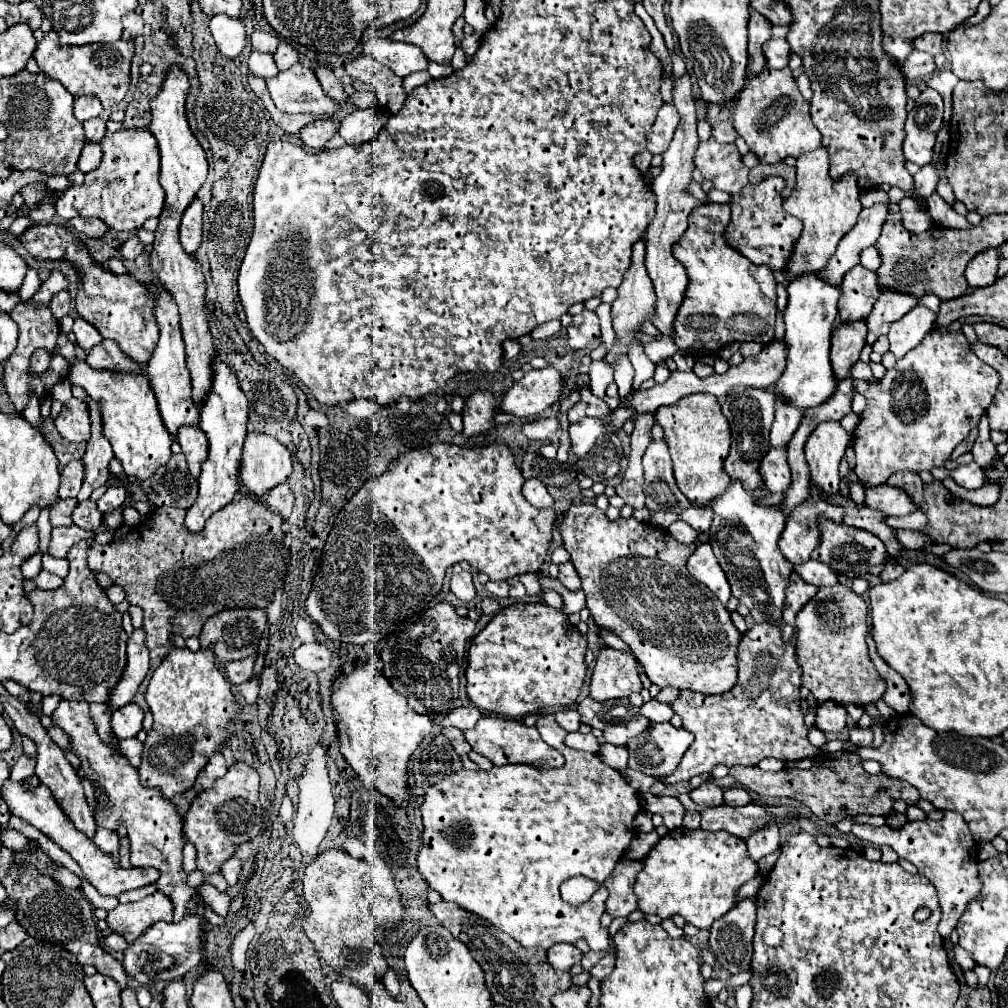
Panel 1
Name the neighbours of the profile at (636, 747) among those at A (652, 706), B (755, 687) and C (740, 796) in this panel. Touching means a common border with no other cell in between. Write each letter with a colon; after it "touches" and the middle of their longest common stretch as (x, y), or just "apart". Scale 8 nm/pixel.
A: touches (660, 721)
B: touches (683, 753)
C: apart

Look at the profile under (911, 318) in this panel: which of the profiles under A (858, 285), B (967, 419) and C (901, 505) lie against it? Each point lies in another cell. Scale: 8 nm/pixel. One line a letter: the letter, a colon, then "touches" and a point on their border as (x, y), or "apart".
A: apart
B: touches (916, 346)
C: apart

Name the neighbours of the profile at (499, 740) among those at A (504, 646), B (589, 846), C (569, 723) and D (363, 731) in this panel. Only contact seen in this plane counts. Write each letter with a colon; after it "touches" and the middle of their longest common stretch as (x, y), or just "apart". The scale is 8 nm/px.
A: touches (501, 715)
B: touches (534, 763)
C: apart
D: apart

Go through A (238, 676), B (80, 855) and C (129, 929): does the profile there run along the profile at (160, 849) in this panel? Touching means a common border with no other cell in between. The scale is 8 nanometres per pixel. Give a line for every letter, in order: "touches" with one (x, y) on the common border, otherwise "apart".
A: apart
B: touches (150, 866)
C: touches (171, 902)

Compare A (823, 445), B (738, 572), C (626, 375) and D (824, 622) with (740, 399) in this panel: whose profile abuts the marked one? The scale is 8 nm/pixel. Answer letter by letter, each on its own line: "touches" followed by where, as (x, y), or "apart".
A: apart
B: touches (744, 490)
C: apart
D: apart

